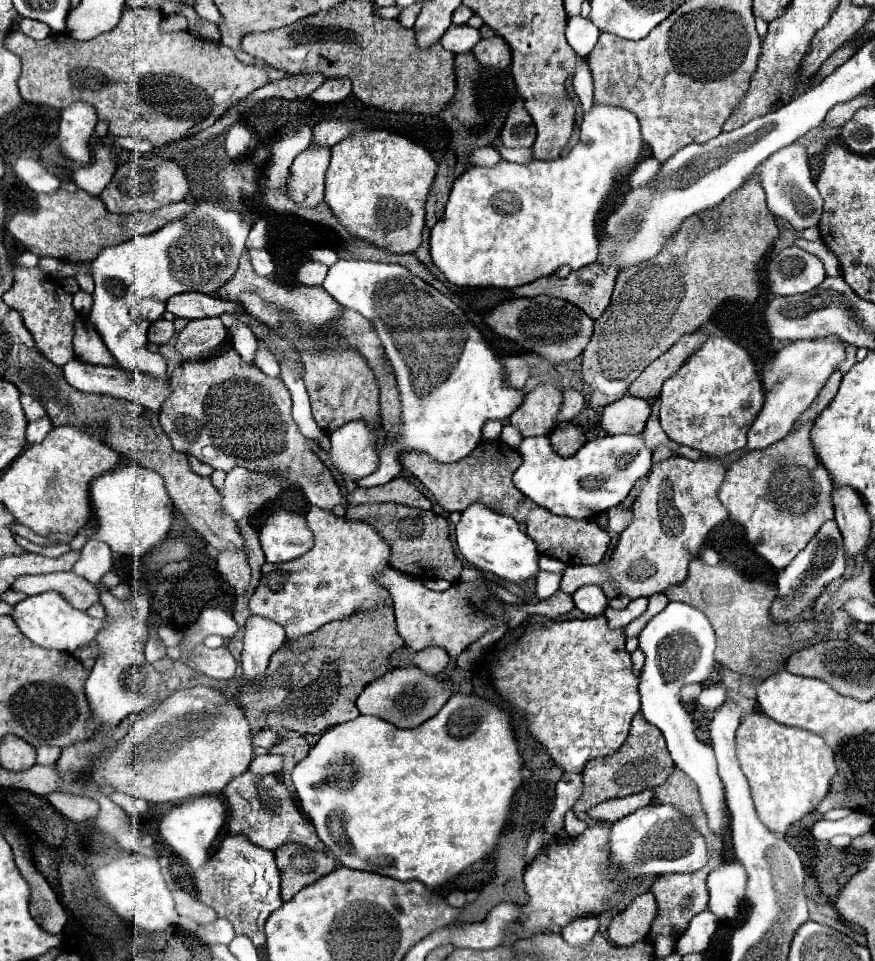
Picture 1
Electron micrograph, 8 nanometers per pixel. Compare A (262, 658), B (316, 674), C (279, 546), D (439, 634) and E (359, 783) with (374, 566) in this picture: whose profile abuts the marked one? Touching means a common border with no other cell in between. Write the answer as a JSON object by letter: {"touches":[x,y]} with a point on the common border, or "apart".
{"A":{"touches":[280,624]},"B":{"touches":[335,620]},"C":{"touches":[305,552]},"D":{"touches":[383,585]},"E":"apart"}

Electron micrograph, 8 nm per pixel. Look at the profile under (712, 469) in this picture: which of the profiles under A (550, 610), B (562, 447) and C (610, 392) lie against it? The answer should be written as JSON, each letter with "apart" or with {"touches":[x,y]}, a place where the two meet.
{"A":{"touches":[565,592]},"B":"apart","C":"apart"}

